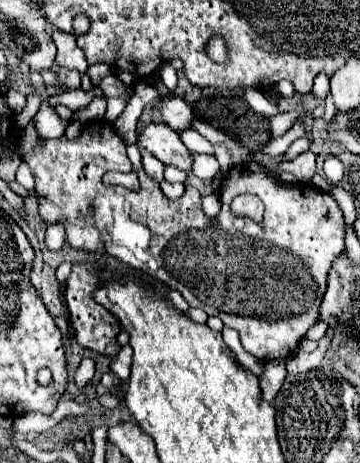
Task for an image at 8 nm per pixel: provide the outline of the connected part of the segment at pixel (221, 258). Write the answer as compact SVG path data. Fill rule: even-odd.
M98 120L86 124L76 140L68 140L66 136L58 140L44 140L42 146L26 154L22 160L32 168L36 178L36 196L40 202L40 216L48 222L62 222L66 228L66 236L70 246L86 250L86 252L106 252L116 256L116 248L112 244L112 224L114 214L126 212L134 222L148 226L152 232L150 254L158 262L158 270L154 278L164 282L168 288L176 288L182 298L190 306L202 308L208 316L218 316L224 326L234 328L240 334L240 342L246 352L252 356L270 362L278 358L290 358L298 342L304 338L308 328L320 316L320 302L326 292L326 278L334 264L334 260L344 252L344 218L338 202L332 194L316 192L310 186L292 186L286 188L278 182L278 176L268 174L260 164L250 162L244 166L234 166L228 178L222 182L222 210L212 220L202 212L202 202L198 198L198 190L186 186L184 194L178 200L168 200L156 180L150 180L146 172L138 172L140 190L128 190L122 186L106 186L102 184L102 176L108 170L130 172L132 164L126 156L126 144L116 134L114 128L108 128L108 120ZM238 194L256 194L264 200L264 220L258 224L254 220L232 214L230 204Z

